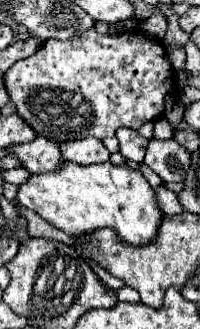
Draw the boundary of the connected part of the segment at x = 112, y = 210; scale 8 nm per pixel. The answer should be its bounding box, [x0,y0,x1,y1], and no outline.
[17,162,165,246]

